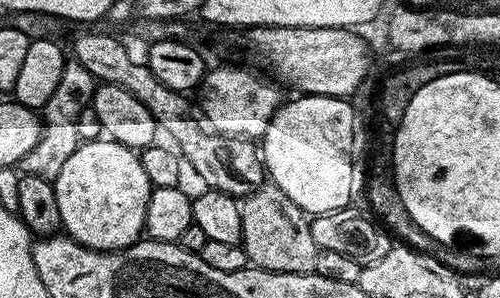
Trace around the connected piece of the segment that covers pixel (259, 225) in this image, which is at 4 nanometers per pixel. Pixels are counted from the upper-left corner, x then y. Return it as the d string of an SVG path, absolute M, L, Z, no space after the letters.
M263 182L250 192L240 204L240 226L242 227L242 248L247 261L255 268L284 274L313 272L320 249L312 238L310 220L280 186Z

